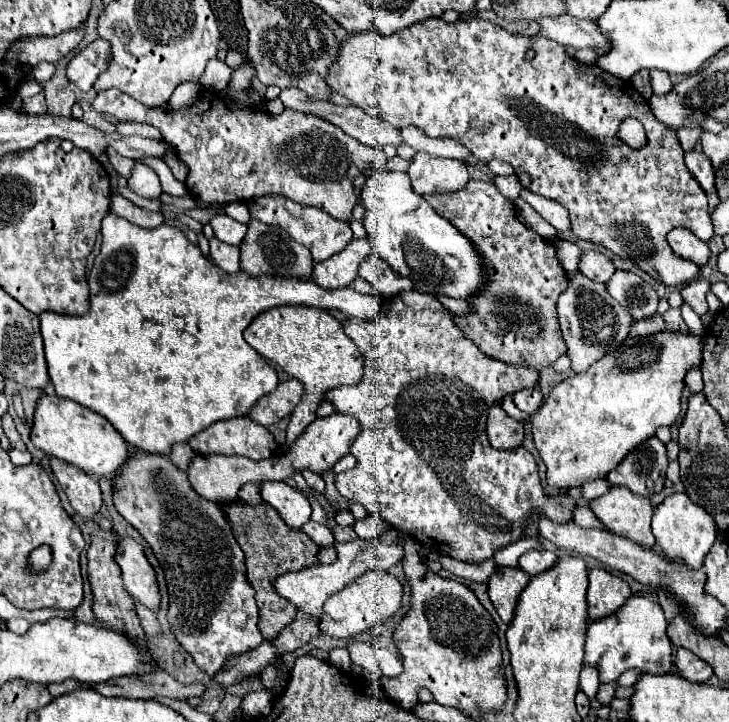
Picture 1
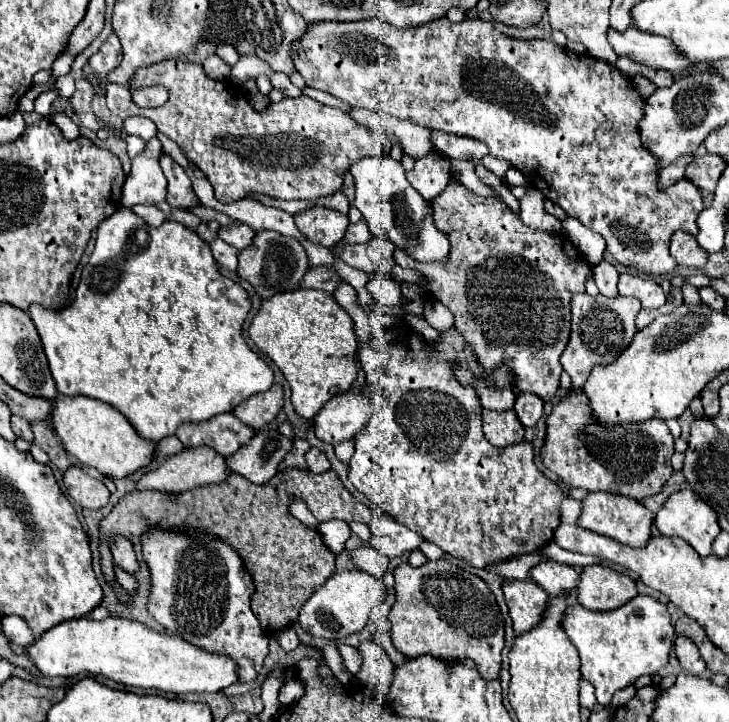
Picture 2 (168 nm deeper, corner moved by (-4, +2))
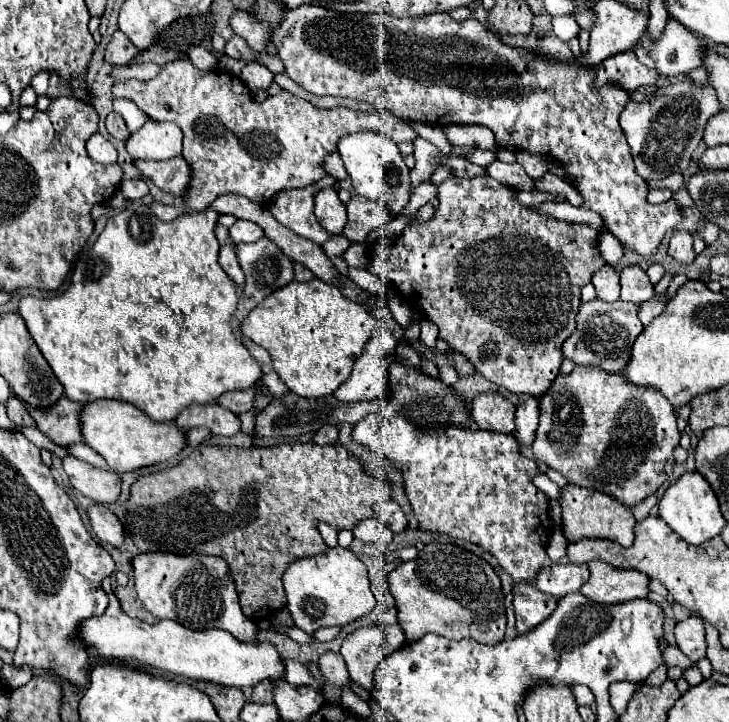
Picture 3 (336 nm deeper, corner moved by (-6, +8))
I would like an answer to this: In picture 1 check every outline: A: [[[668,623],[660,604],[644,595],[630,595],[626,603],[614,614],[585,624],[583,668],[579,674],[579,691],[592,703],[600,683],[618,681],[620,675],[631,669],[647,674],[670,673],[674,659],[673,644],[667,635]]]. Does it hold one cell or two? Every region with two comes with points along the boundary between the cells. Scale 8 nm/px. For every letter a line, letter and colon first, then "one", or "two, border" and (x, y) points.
A: two, border (583, 665), (591, 666), (597, 672), (599, 683)

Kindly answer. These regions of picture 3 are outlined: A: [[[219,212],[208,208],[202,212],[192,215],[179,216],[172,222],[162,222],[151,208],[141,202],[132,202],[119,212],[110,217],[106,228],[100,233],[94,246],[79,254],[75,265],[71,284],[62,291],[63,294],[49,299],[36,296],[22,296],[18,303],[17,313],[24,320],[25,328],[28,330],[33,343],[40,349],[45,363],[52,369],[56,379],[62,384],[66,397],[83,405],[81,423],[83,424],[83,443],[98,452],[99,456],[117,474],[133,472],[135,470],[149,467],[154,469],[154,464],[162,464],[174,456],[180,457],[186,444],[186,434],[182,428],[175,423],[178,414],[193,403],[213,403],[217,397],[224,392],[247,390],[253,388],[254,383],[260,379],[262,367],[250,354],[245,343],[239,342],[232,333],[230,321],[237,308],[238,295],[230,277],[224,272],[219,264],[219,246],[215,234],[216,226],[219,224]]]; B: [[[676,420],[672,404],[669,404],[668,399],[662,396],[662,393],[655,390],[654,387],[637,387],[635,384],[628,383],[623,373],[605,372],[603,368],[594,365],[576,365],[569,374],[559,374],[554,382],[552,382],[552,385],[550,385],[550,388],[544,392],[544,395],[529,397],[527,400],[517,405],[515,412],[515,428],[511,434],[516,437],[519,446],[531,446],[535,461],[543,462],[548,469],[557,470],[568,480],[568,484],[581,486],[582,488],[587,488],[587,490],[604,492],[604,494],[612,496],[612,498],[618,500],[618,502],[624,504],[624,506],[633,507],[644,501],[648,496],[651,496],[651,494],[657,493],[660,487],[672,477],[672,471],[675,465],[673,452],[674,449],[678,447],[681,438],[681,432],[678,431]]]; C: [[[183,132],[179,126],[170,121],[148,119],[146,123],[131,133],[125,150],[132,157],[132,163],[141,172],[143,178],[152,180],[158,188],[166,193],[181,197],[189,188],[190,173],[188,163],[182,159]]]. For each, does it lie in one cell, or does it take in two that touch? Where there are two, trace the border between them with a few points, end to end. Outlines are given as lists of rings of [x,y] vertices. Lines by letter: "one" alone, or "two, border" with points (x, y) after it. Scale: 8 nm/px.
A: two, border (83, 405), (100, 398), (121, 399), (123, 401), (130, 401), (155, 421), (174, 422)
B: two, border (537, 397), (536, 401), (539, 409), (538, 424), (531, 445)
C: two, border (180, 155), (160, 160), (132, 158)

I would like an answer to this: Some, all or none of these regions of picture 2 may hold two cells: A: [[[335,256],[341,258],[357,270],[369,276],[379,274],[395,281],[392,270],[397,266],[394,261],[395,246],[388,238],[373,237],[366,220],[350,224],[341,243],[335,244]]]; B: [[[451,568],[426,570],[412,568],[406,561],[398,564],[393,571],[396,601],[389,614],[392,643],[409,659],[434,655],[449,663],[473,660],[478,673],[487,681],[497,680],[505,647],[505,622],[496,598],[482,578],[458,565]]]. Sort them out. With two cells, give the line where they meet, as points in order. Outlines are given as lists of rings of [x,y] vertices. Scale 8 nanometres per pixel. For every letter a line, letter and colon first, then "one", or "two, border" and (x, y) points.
A: two, border (373, 237), (364, 243), (347, 244), (338, 253), (339, 256)
B: one

